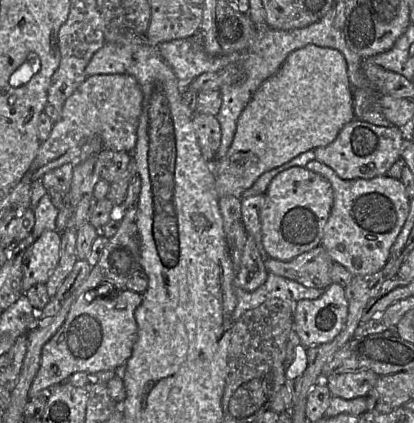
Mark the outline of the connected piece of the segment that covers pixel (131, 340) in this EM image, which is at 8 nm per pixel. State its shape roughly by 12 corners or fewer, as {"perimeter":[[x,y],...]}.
{"perimeter":[[142,294],[74,301],[43,346],[30,398],[76,372],[123,368]]}

